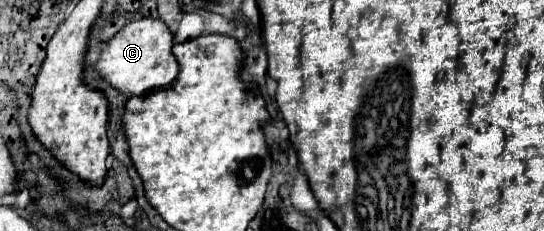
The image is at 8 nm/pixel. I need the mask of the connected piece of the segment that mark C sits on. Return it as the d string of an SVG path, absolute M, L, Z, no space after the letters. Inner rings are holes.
M137 19L127 23L119 33L115 33L107 49L101 53L95 69L121 93L147 95L149 91L169 85L177 73L179 63L173 57L173 33L159 19Z

